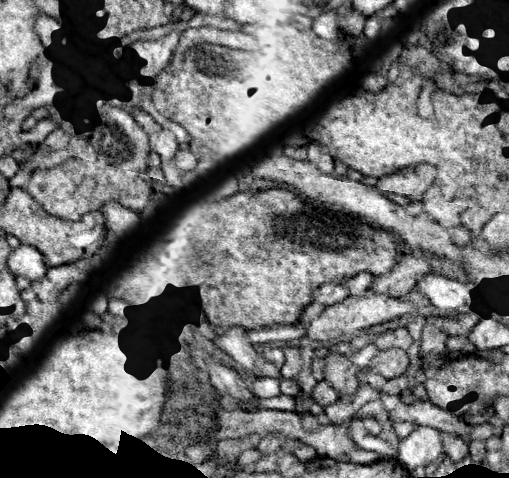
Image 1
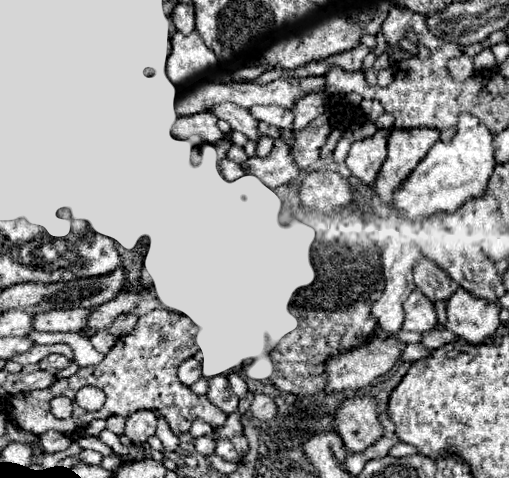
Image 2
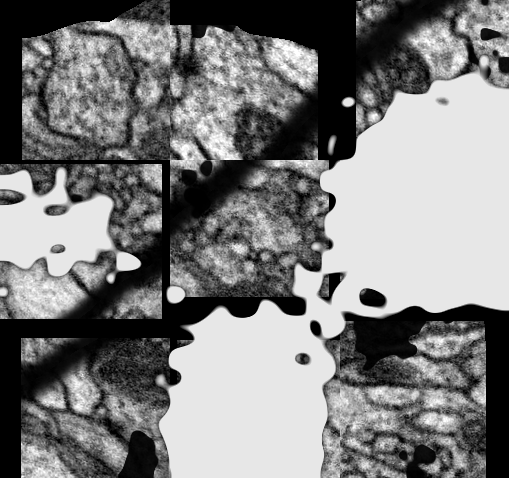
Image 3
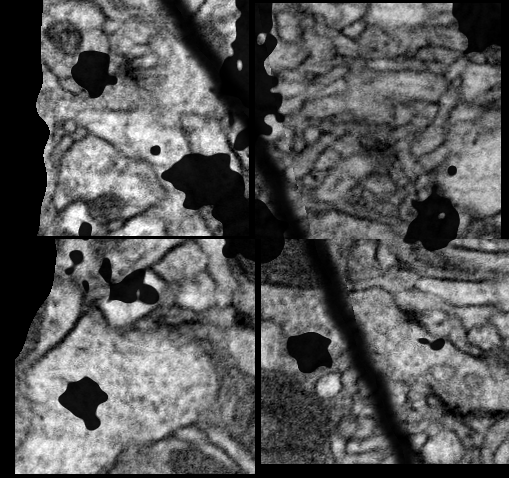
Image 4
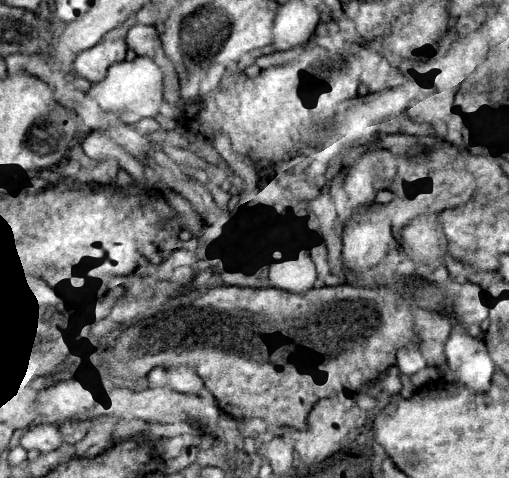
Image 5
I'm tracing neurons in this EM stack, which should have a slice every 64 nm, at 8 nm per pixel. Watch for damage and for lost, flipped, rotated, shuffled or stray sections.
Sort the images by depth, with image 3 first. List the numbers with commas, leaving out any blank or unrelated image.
3, 2, 4, 5, 1

